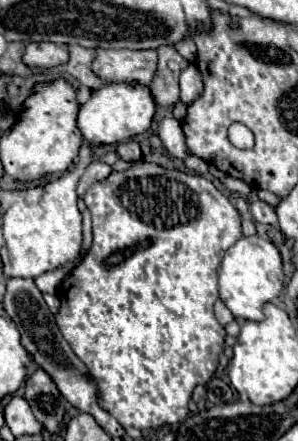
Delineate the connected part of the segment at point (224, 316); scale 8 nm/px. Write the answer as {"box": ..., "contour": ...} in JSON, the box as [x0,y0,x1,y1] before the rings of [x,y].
{"box":[214,300,234,326],"contour":[[[217,300],[217,302],[215,302],[214,313],[215,318],[219,320],[219,324],[223,324],[223,326],[227,326],[227,324],[234,319],[233,314],[227,310],[227,306],[225,306],[221,300]]]}

